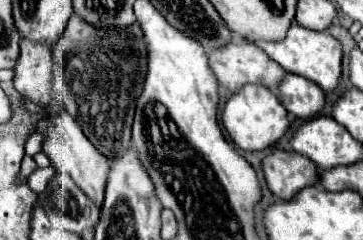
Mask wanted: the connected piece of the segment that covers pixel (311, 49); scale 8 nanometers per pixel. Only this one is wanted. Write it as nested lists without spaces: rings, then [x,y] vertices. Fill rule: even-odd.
[[[293,22],[281,42],[253,42],[257,44],[273,62],[277,62],[285,72],[299,74],[317,86],[321,86],[325,92],[333,90],[337,86],[337,80],[341,76],[341,44],[327,32],[315,32],[309,28],[299,26]]]

